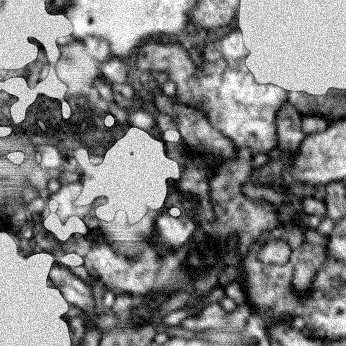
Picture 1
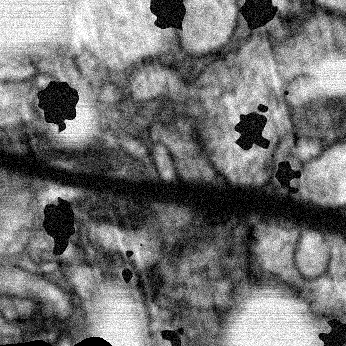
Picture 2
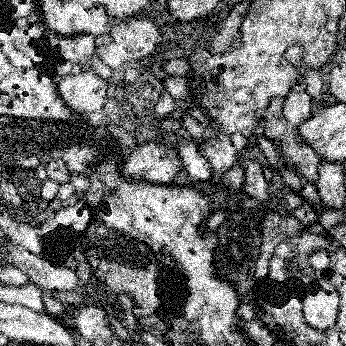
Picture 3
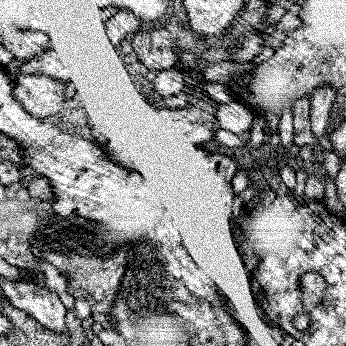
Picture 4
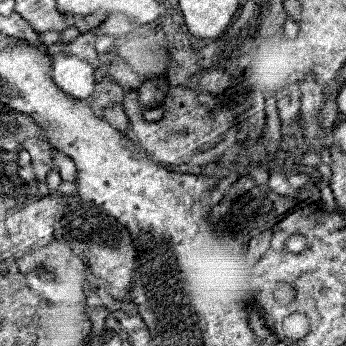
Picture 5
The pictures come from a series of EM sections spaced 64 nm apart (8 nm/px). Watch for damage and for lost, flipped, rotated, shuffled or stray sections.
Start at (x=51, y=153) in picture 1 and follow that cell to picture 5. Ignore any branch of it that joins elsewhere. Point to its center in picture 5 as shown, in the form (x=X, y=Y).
(x=39, y=148)

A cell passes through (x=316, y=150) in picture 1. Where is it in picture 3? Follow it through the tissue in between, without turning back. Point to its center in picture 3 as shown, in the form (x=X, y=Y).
(x=338, y=131)

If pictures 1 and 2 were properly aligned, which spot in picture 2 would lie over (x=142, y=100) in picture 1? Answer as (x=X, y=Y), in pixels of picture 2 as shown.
(x=136, y=128)

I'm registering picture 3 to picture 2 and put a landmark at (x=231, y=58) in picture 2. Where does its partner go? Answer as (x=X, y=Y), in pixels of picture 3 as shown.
(x=220, y=22)

